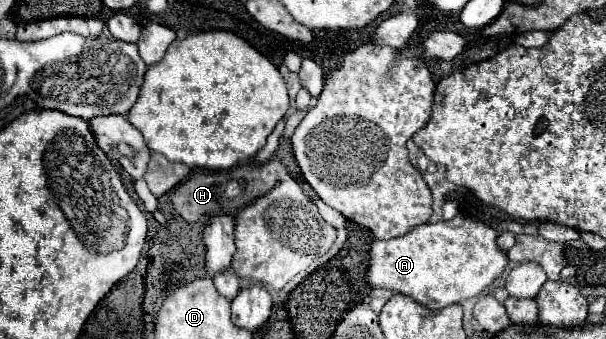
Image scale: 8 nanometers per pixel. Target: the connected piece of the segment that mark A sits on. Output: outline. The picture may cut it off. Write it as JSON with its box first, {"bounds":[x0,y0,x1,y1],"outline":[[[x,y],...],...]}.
{"bounds":[366,214,508,310],"outline":[[[458,214],[456,218],[448,222],[422,224],[418,228],[412,228],[412,232],[400,238],[372,242],[370,244],[370,268],[368,268],[366,280],[374,288],[390,288],[394,292],[414,298],[426,308],[440,310],[444,306],[458,304],[462,300],[484,294],[486,288],[502,274],[502,270],[508,266],[508,254],[498,246],[496,238],[498,238],[498,232],[494,228],[464,214]]]}

